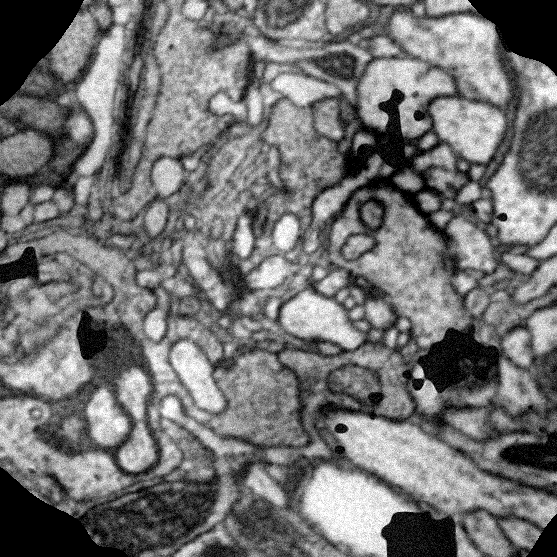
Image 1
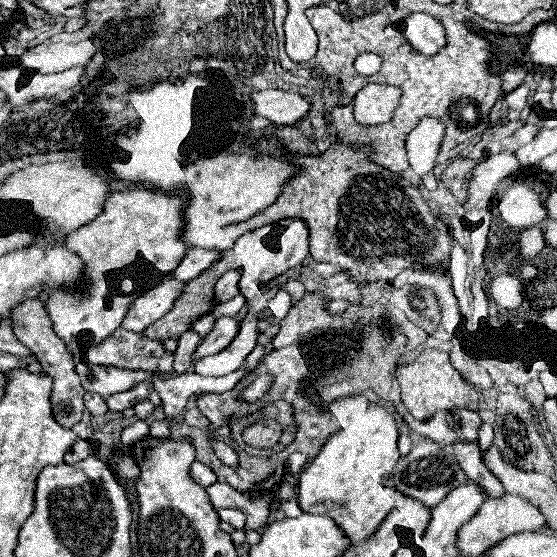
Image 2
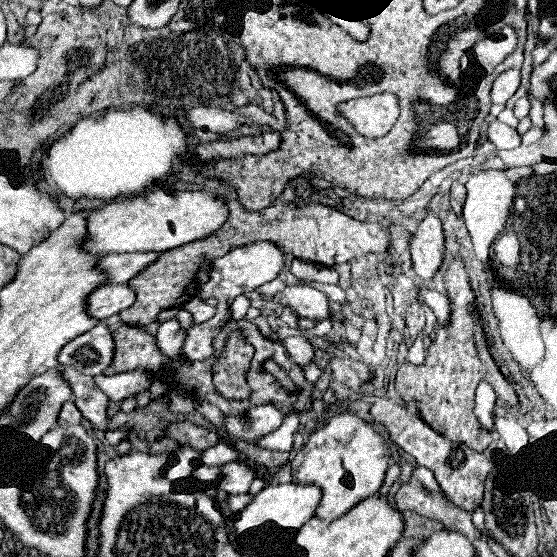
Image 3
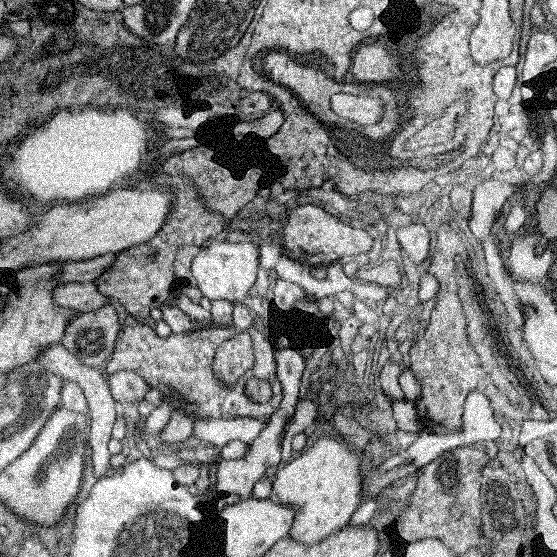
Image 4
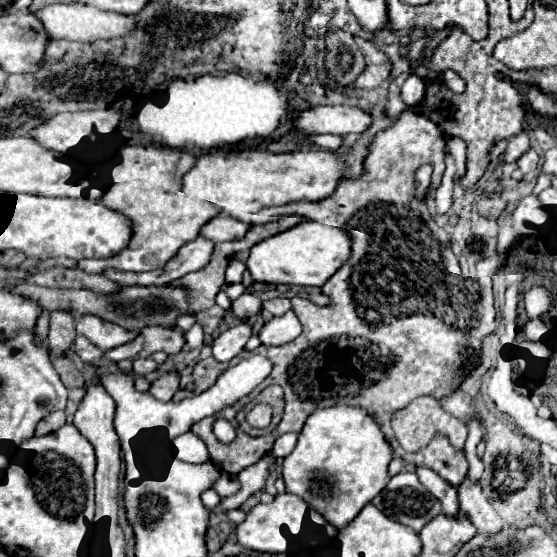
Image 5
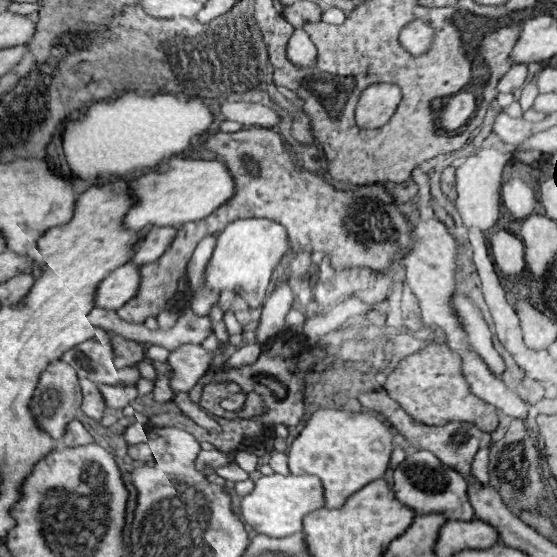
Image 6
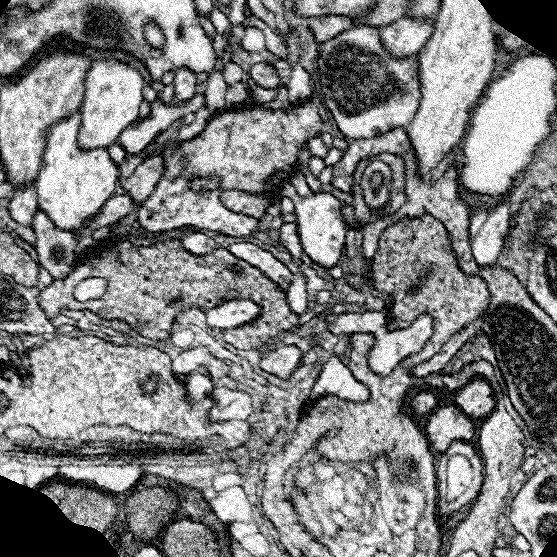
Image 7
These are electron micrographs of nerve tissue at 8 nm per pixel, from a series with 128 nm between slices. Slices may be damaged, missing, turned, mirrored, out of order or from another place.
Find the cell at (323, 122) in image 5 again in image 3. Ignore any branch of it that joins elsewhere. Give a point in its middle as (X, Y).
(220, 121)

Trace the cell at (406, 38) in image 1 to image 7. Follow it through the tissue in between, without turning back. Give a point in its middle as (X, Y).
(53, 84)

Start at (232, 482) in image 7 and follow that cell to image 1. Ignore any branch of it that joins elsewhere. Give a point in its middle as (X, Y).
(81, 189)

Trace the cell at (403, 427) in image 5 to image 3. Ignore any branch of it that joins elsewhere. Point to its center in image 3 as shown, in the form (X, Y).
(445, 388)

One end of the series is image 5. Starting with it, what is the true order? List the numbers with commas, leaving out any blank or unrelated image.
5, 2, 6, 3, 4, 1, 7

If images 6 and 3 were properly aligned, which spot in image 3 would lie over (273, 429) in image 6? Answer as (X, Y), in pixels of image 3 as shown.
(290, 426)

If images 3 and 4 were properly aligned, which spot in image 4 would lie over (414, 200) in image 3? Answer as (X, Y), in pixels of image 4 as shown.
(416, 200)

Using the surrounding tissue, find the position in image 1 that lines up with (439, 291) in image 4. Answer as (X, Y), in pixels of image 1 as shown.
(165, 162)

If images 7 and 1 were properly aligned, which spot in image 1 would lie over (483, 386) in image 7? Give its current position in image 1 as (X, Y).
(149, 464)

